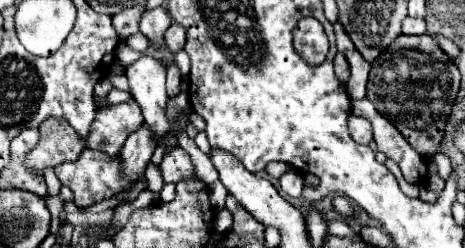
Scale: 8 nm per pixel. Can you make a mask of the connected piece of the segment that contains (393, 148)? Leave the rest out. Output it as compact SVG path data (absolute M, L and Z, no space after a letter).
M368 98L352 102L352 114L370 120L374 128L376 148L394 162L398 162L408 182L420 184L420 180L426 176L426 160L418 156L418 152L404 140L404 136L384 116L376 112L376 108L372 108Z

